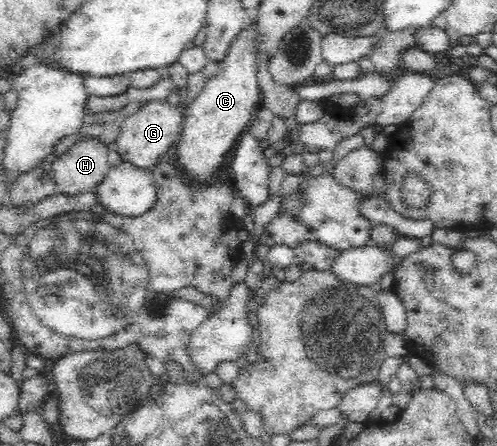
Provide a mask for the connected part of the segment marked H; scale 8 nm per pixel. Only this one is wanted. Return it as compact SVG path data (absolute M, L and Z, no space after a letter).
M85 138L82 142L72 145L62 156L58 156L52 163L52 177L59 194L76 196L95 189L111 169L108 164L110 148L102 142L92 138Z

